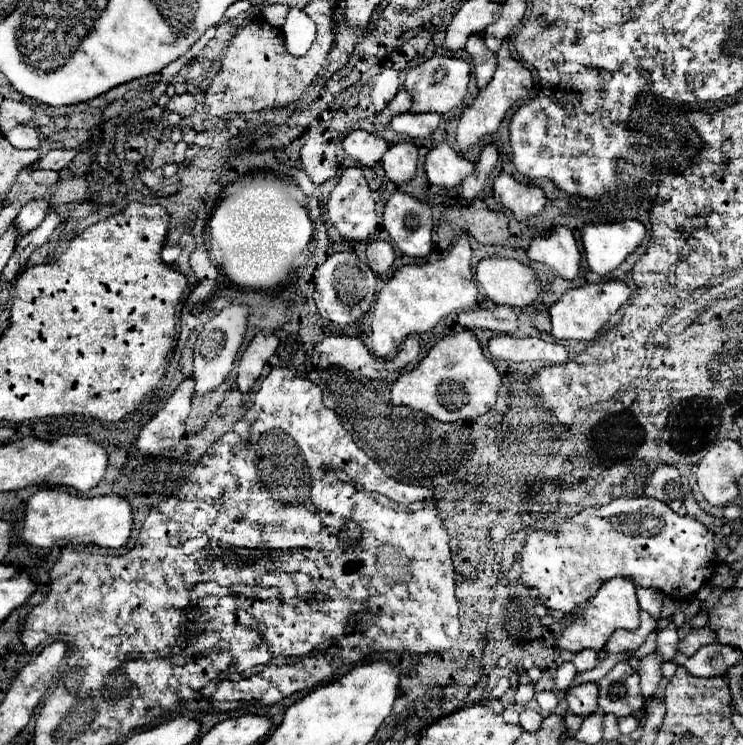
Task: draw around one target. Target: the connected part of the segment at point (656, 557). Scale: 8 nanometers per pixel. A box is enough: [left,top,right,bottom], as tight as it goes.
[522,496,714,616]

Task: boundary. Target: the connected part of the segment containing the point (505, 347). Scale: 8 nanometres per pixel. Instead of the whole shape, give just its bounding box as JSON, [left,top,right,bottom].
[488,336,568,364]

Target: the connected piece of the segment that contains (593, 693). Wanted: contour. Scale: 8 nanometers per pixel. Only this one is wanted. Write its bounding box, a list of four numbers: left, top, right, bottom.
[566,684,598,718]

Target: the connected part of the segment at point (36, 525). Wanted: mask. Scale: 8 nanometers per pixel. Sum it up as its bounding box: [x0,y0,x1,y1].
[22,490,132,548]

